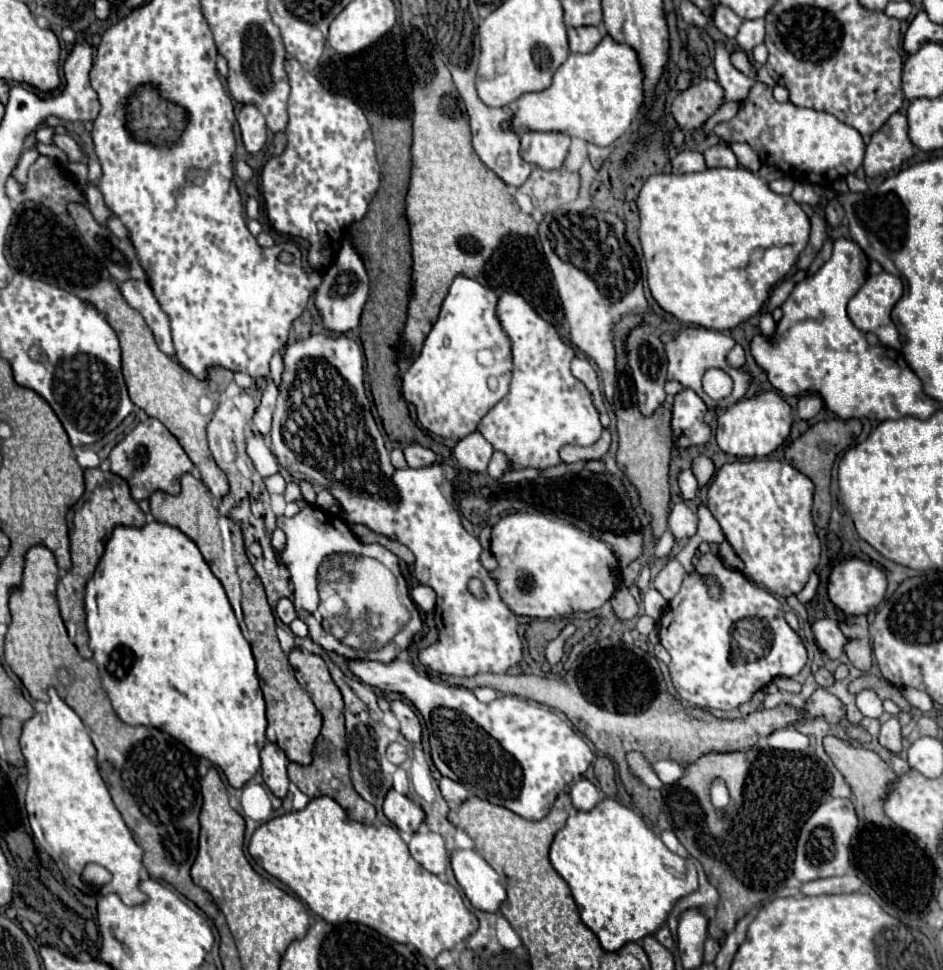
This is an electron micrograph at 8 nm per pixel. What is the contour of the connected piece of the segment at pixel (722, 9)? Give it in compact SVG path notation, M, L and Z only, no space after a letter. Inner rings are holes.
M719 3L719 5L715 5L713 23L715 23L715 27L717 27L723 35L727 35L727 37L735 37L739 25L743 23L743 19L741 19L737 13L733 13L729 7L725 7L725 5Z

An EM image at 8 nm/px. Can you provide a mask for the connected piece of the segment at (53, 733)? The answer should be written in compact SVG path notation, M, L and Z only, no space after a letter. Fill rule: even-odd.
M49 689L51 701L47 703L45 713L35 713L29 721L23 725L21 735L21 749L27 767L27 787L25 795L25 808L28 814L28 821L32 830L35 844L46 851L59 871L63 873L65 881L73 887L93 893L97 897L103 897L107 893L117 893L125 905L139 905L147 899L145 893L139 891L139 871L141 871L141 857L143 849L133 841L125 821L121 819L119 811L115 809L111 795L99 775L97 761L95 761L95 747L91 743L91 737L79 719L79 715L57 695L57 691ZM97 863L103 865L111 873L111 881L103 885L99 891L91 891L89 885L81 881L81 871L85 865Z

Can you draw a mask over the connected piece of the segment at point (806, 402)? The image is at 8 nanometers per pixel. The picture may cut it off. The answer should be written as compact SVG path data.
M805 395L797 403L797 417L803 421L809 421L821 411L821 407L823 407L823 403L821 403L819 395Z

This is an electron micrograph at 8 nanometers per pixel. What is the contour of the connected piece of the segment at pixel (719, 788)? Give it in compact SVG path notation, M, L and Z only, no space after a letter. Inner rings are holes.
M713 779L711 783L711 803L713 807L717 809L717 815L719 817L725 817L725 809L729 805L729 791L725 787L725 781L723 779Z

